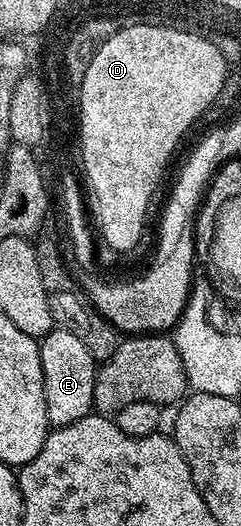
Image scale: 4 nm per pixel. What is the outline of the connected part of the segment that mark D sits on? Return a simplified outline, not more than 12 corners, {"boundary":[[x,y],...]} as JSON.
{"boundary":[[122,25],[84,73],[88,211],[144,239],[153,180],[222,84],[210,43]]}

